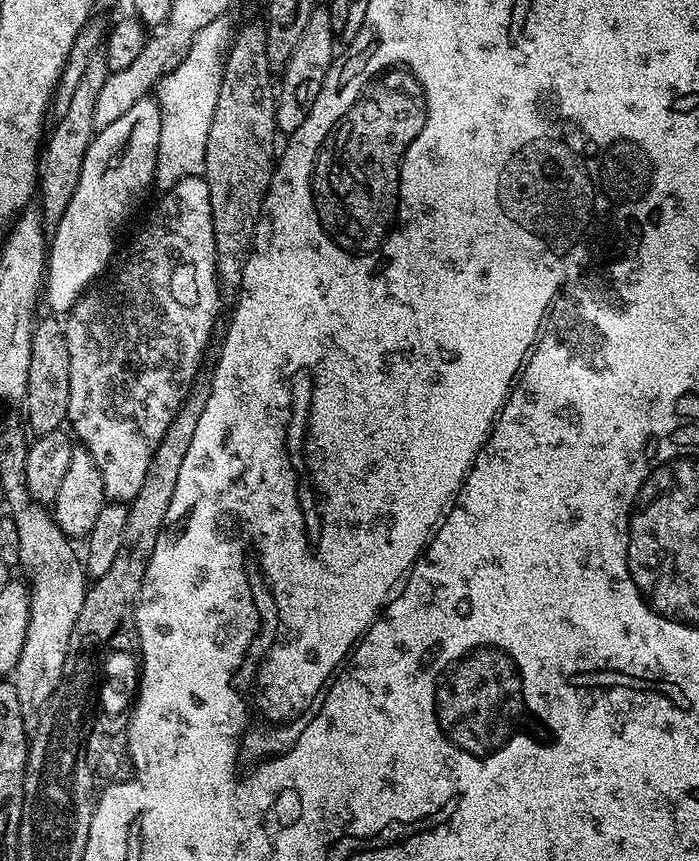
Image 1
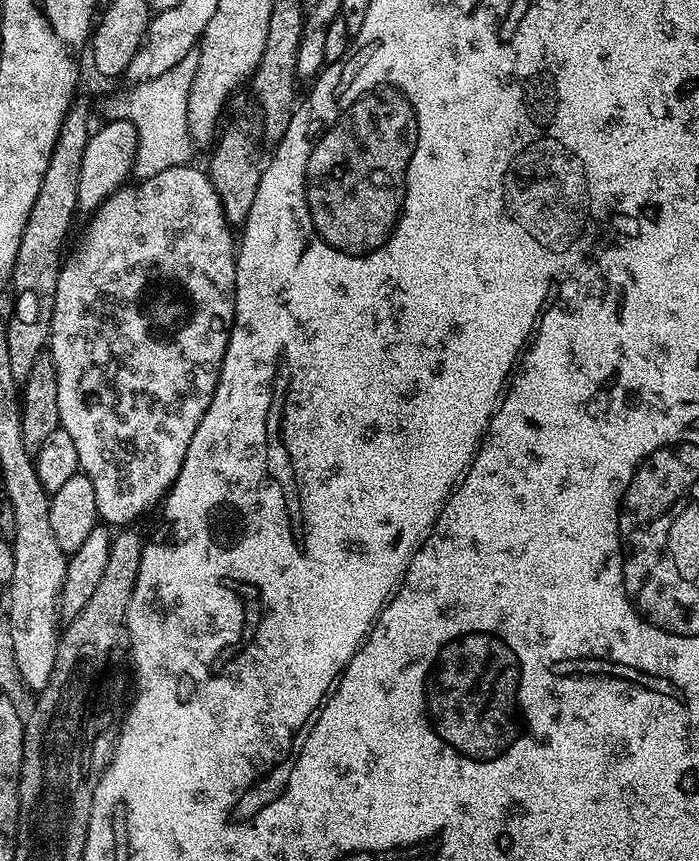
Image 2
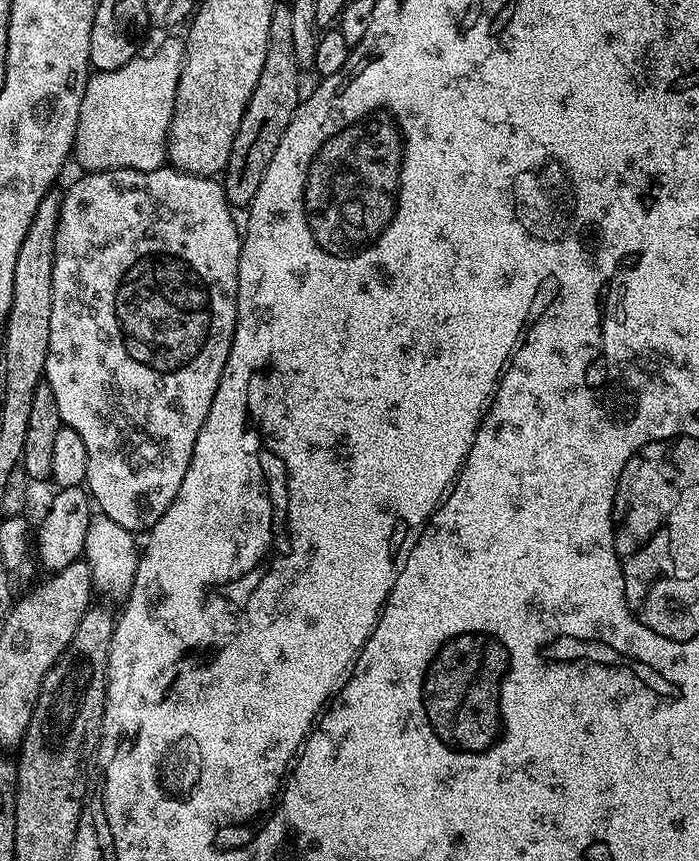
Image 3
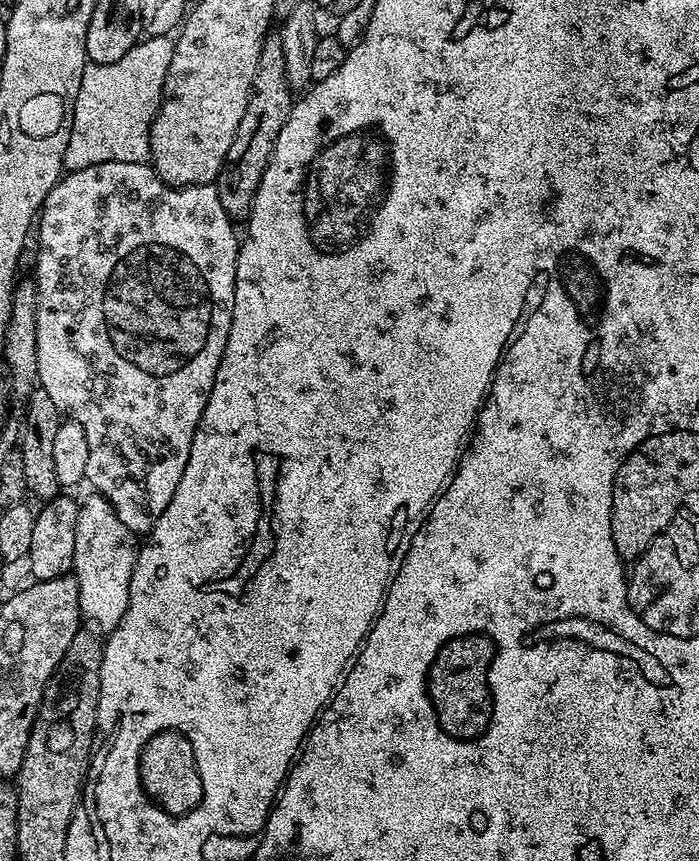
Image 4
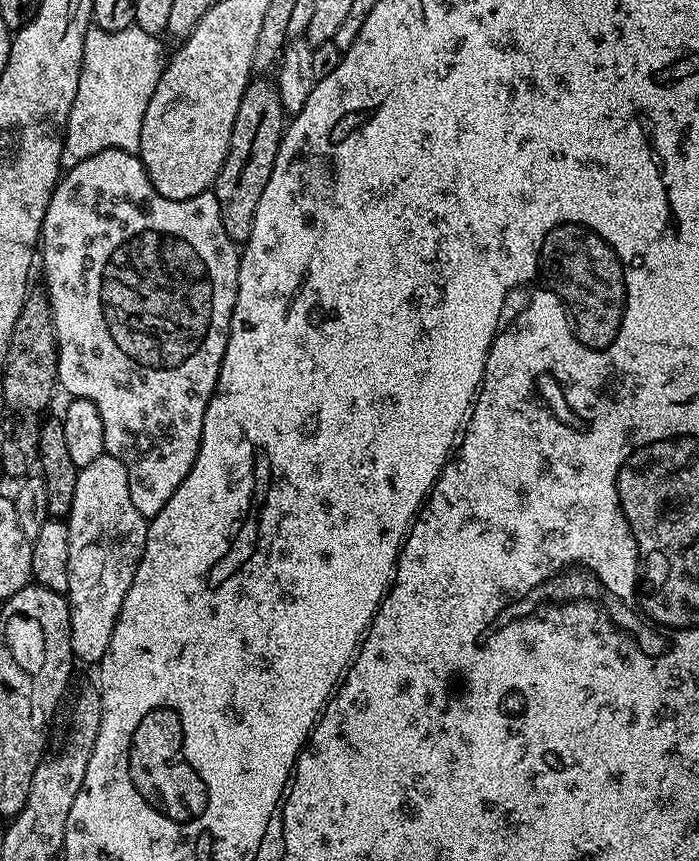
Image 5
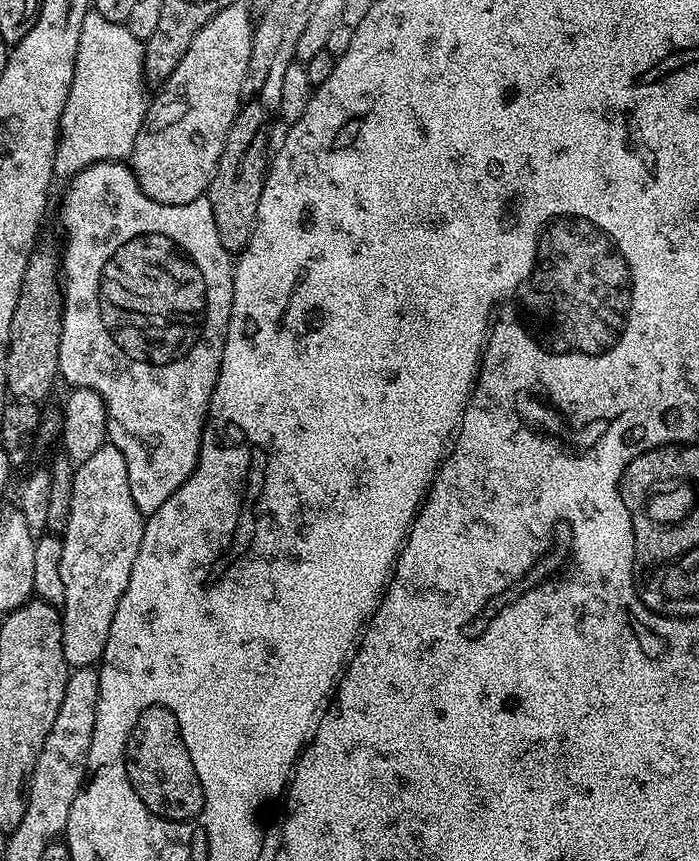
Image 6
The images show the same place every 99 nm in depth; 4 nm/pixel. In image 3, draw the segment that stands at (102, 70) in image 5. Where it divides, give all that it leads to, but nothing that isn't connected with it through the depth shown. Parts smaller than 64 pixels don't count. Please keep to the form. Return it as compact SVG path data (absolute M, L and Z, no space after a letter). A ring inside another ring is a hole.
M179 39L168 40L157 52L152 52L149 56L137 54L133 60L126 62L126 66L118 70L89 75L82 94L82 106L78 110L76 140L72 143L74 160L84 167L85 173L104 172L107 168L133 168L149 172L165 167L168 127L174 114L178 78L183 65L183 43Z

